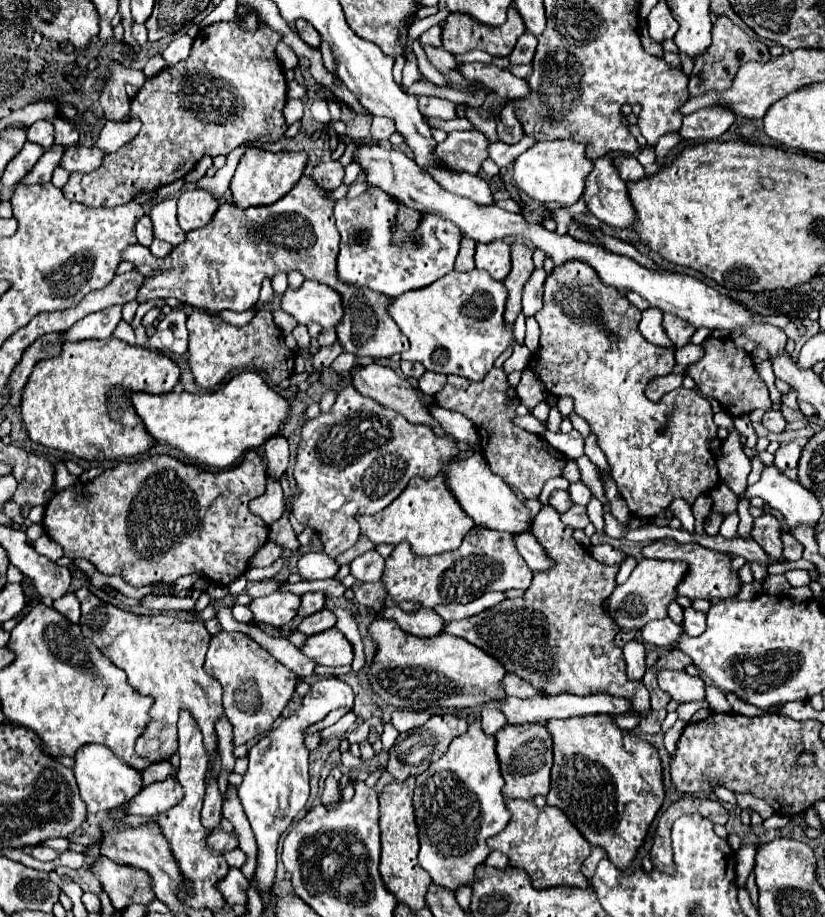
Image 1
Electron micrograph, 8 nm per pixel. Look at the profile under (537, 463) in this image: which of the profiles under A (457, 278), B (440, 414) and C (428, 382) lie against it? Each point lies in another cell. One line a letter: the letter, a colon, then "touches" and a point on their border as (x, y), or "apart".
A: touches (469, 378)
B: touches (466, 418)
C: touches (443, 386)

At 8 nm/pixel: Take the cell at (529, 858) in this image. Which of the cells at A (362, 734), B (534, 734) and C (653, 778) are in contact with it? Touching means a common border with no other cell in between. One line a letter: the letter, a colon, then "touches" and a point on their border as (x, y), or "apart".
A: apart
B: touches (519, 798)
C: touches (571, 822)

